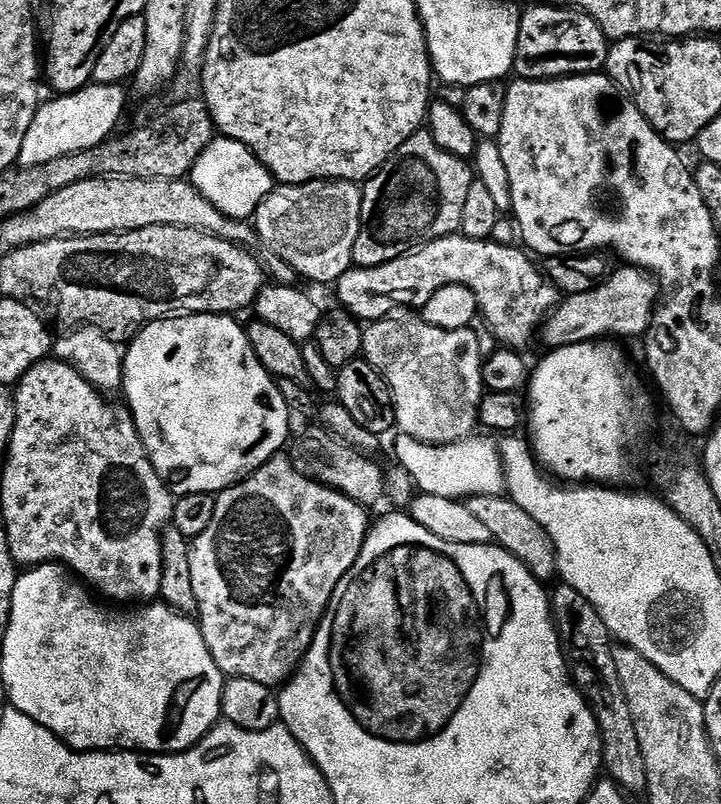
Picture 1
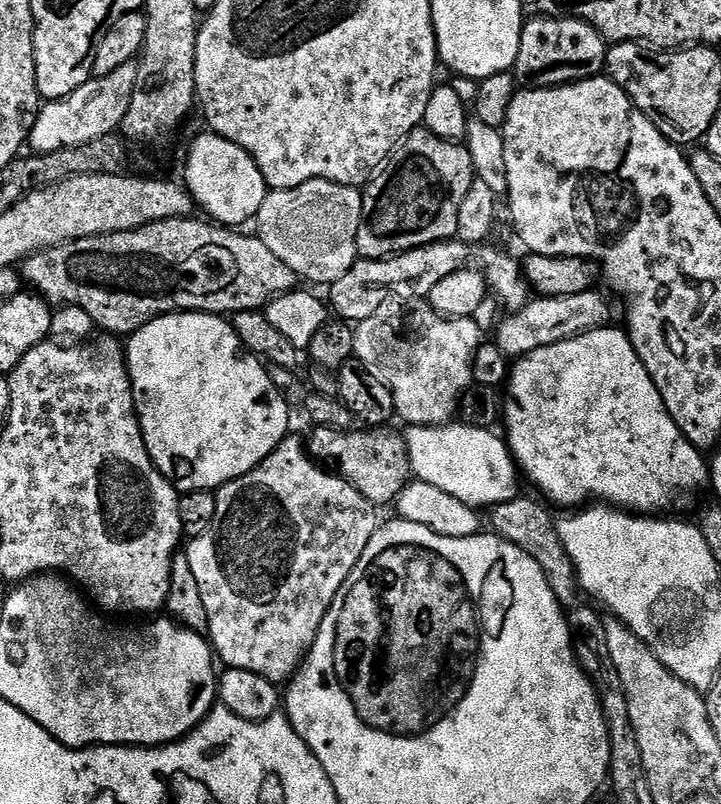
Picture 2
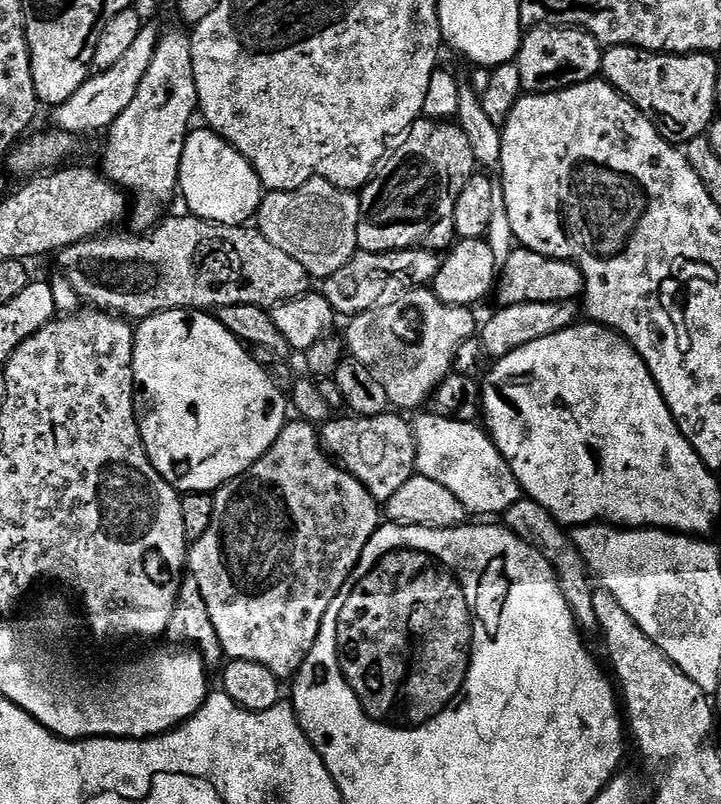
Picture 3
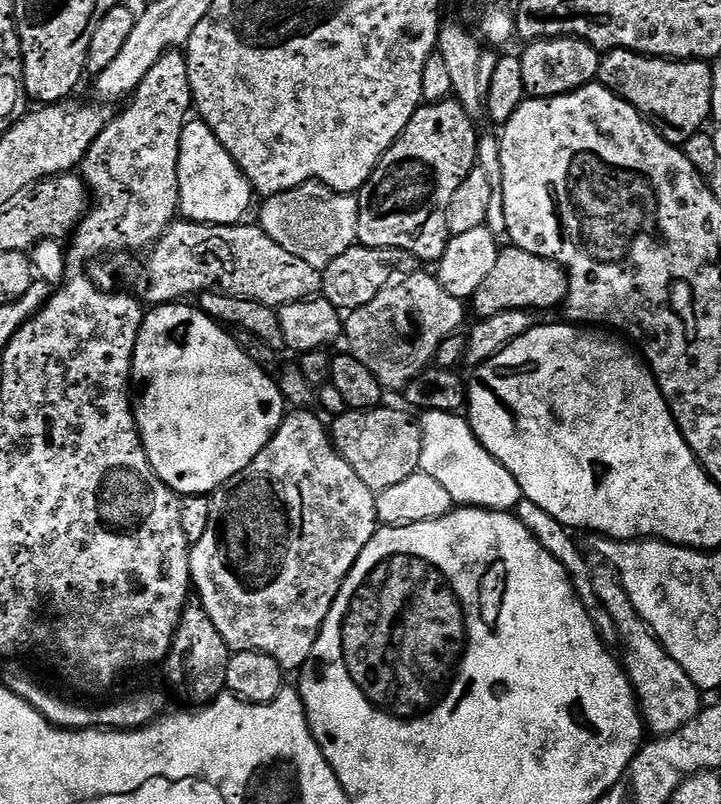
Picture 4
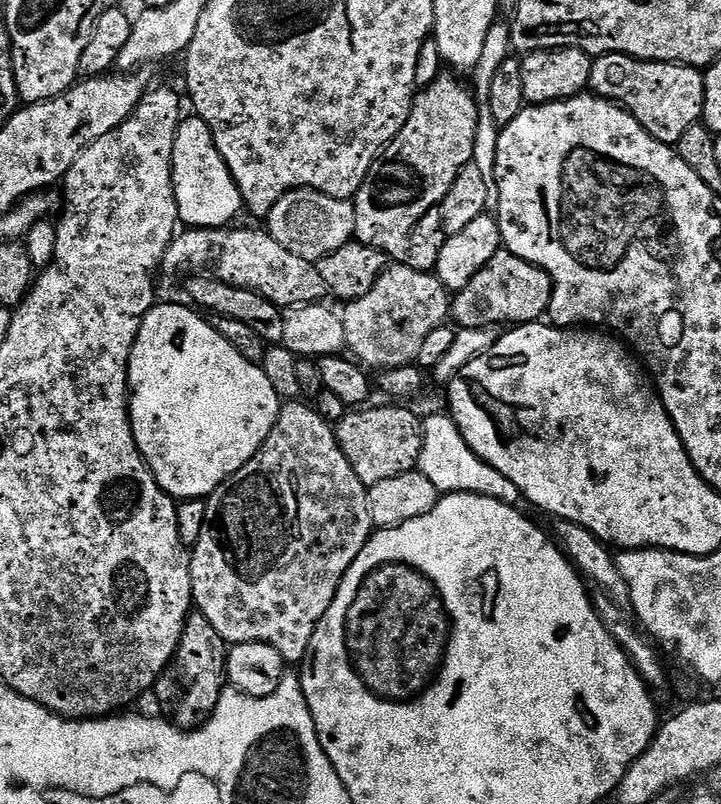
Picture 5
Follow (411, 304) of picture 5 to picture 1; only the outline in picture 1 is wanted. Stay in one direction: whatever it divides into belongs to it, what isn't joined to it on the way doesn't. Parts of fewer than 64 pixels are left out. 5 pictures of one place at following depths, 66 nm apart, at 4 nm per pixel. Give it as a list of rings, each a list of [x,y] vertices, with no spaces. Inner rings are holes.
[[[396,310],[364,329],[363,359],[388,383],[396,407],[396,428],[424,444],[452,444],[466,440],[477,431],[480,399],[484,387],[485,353],[480,353],[480,340],[471,327],[442,330],[430,326],[423,315],[412,310]]]

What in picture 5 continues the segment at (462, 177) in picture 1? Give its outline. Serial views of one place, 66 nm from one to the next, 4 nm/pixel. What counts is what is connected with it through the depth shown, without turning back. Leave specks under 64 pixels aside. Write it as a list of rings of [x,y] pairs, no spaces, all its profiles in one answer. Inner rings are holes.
[[[441,74],[440,77],[433,82],[433,84],[427,85],[417,95],[416,99],[412,101],[412,109],[410,110],[410,118],[406,118],[406,126],[402,126],[402,130],[390,141],[383,152],[380,153],[380,157],[374,162],[374,166],[370,170],[370,174],[362,182],[362,186],[358,190],[358,194],[354,198],[356,205],[356,234],[355,239],[361,244],[370,246],[371,248],[377,248],[378,251],[384,253],[385,256],[391,258],[396,262],[412,262],[416,255],[419,254],[420,248],[416,244],[412,244],[411,232],[419,226],[424,220],[424,215],[428,211],[439,209],[440,203],[446,198],[446,194],[450,194],[450,188],[454,186],[454,182],[458,178],[462,169],[467,164],[473,163],[473,156],[475,154],[475,135],[478,134],[478,126],[481,124],[479,106],[476,104],[476,98],[473,95],[473,89],[463,84],[463,79],[457,78],[455,75]]]

